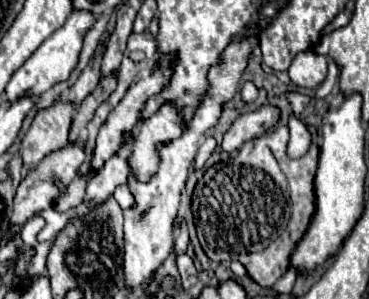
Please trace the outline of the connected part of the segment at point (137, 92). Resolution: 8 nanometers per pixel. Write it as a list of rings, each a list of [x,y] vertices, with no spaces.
[[[156,66],[146,78],[138,80],[136,84],[132,84],[132,86],[128,88],[126,96],[124,96],[124,98],[120,100],[120,104],[110,112],[106,124],[104,124],[104,126],[100,128],[100,132],[98,132],[96,148],[94,148],[94,154],[92,154],[92,160],[90,160],[90,174],[88,174],[88,180],[92,180],[94,174],[96,174],[98,170],[102,170],[102,166],[104,166],[104,162],[106,162],[108,158],[112,158],[114,154],[118,154],[118,150],[124,146],[126,134],[132,134],[132,130],[138,126],[138,122],[140,122],[138,118],[140,118],[140,112],[142,112],[146,100],[152,98],[154,94],[160,94],[162,90],[166,90],[168,84],[170,84],[170,78],[172,78],[172,68],[170,68],[170,66],[164,66],[164,68]]]

